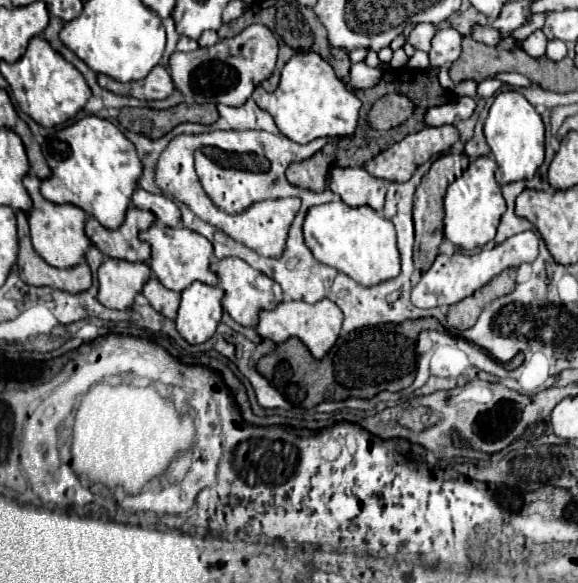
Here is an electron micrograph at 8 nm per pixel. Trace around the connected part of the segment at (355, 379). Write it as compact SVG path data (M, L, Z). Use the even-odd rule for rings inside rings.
M434 317L398 325L386 323L380 327L362 327L340 337L324 359L314 359L298 337L290 337L258 361L258 371L298 407L316 407L322 401L344 401L348 397L370 399L380 391L402 391L410 387L416 377L416 341L418 333L424 329L444 331Z

